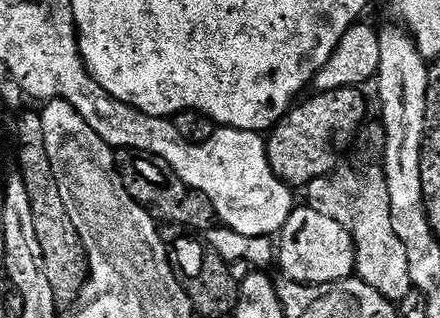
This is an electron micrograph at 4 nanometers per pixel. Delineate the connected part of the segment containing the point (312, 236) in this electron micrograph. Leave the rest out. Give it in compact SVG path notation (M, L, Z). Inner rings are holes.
M296 206L277 236L278 266L286 279L298 284L332 284L345 280L355 272L355 241L347 233L347 229L341 226L341 222L313 210L310 206Z

